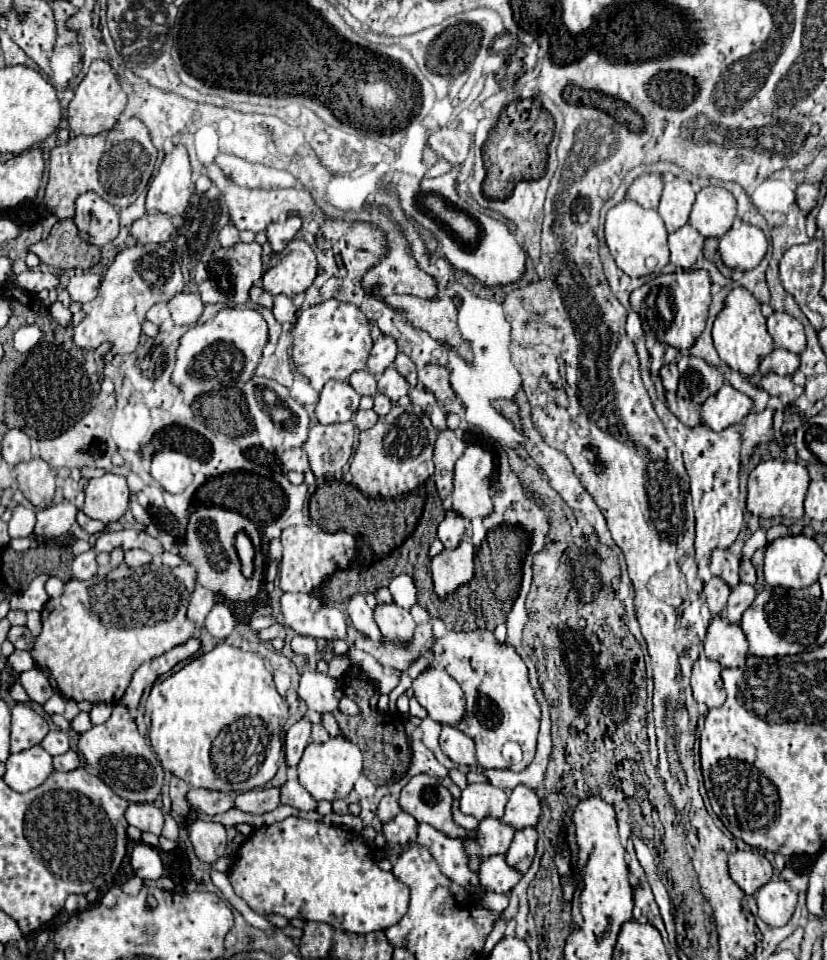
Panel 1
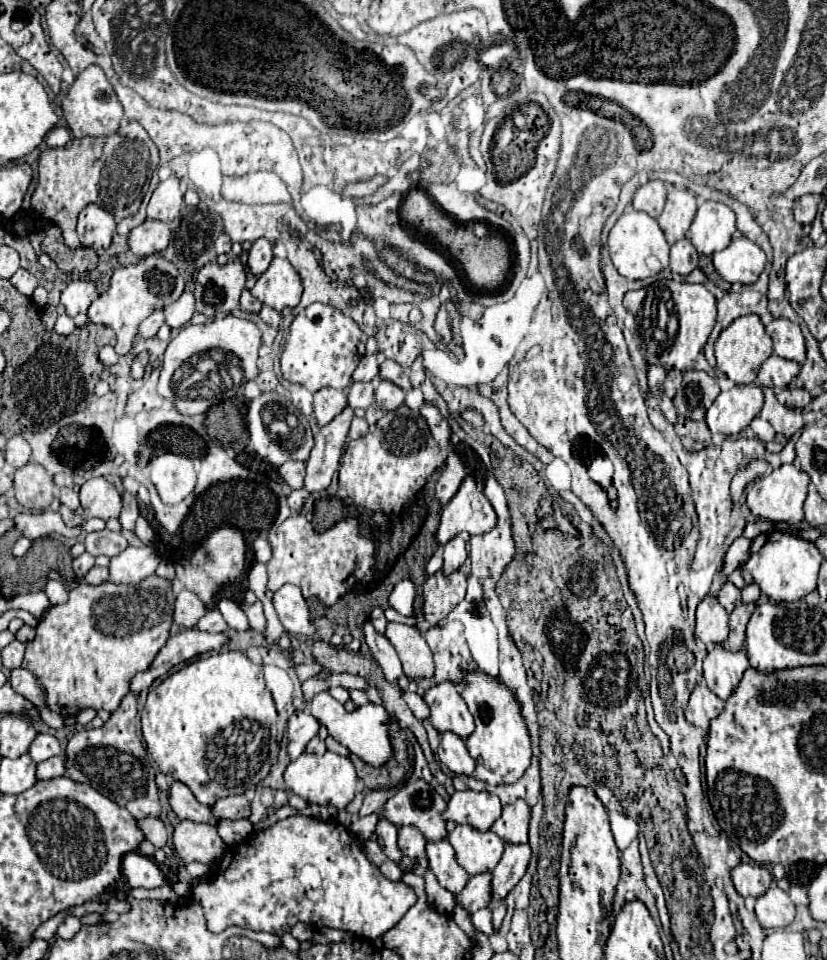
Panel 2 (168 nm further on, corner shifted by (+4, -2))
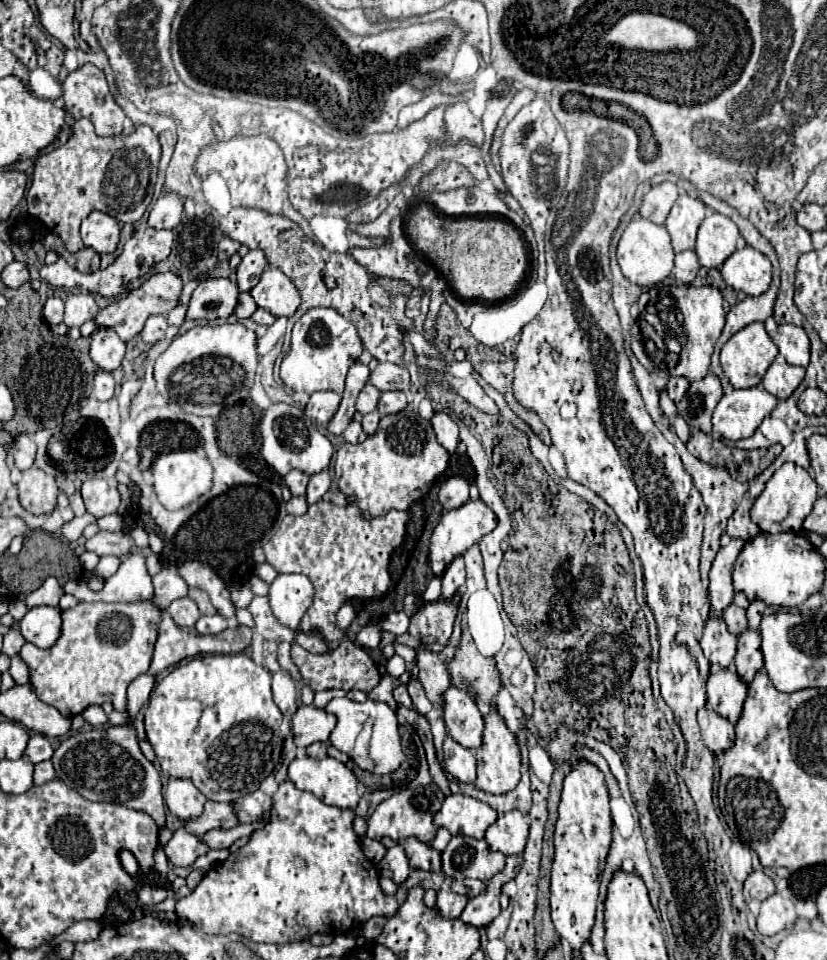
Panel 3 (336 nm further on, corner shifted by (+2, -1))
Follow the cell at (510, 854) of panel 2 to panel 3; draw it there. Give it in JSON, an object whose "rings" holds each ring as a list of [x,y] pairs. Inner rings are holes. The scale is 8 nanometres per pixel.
{"rings":[[[509,856],[505,870],[499,872],[499,876],[495,876],[495,880],[487,882],[487,892],[483,892],[483,896],[477,896],[475,900],[467,902],[465,910],[459,916],[459,920],[463,924],[473,926],[473,928],[485,928],[499,916],[499,912],[501,912],[501,908],[499,908],[501,886],[509,878],[515,878],[515,872],[519,872],[519,860],[521,860],[521,856]]]}

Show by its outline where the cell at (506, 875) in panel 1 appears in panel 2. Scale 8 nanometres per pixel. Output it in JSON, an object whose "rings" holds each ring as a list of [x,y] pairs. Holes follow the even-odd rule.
{"rings":[[[489,871],[477,873],[469,879],[467,887],[461,891],[461,897],[455,897],[459,905],[463,905],[467,911],[475,913],[477,909],[489,907],[493,901],[493,889],[491,889],[493,875]]]}

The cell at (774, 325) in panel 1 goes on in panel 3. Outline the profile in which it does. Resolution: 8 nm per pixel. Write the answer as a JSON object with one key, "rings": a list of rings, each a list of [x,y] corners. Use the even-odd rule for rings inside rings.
{"rings":[[[781,324],[775,332],[771,332],[773,342],[779,348],[779,354],[793,366],[807,366],[809,364],[809,338],[801,326]]]}

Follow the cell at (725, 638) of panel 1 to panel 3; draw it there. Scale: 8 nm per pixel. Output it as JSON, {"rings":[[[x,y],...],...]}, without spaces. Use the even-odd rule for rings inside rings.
{"rings":[[[725,668],[709,676],[707,706],[731,724],[737,724],[741,718],[745,698],[747,686],[739,680],[739,676],[735,676],[735,668]]]}

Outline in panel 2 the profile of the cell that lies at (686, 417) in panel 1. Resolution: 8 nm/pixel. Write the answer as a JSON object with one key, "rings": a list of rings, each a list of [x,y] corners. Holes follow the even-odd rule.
{"rings":[[[679,415],[675,423],[675,431],[681,437],[681,443],[685,445],[685,449],[689,451],[701,451],[703,447],[711,445],[711,433],[705,421],[691,421]]]}

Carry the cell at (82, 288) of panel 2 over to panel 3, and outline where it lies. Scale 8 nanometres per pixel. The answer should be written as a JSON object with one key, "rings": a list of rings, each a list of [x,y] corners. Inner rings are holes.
{"rings":[[[77,292],[77,294],[69,294],[65,298],[65,326],[73,328],[73,326],[81,326],[87,320],[93,320],[99,312],[99,306],[95,302],[95,298],[87,292]]]}

